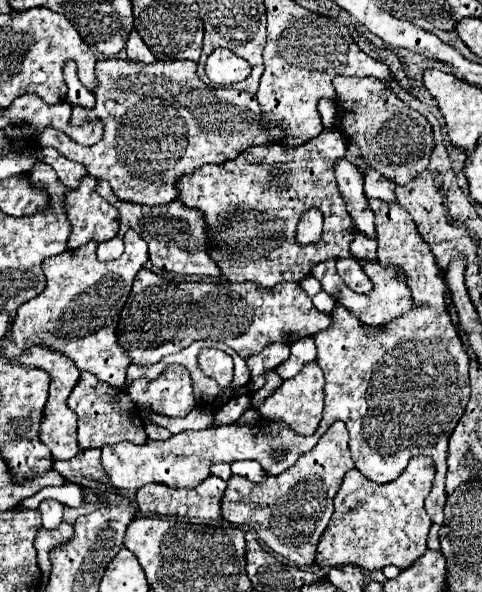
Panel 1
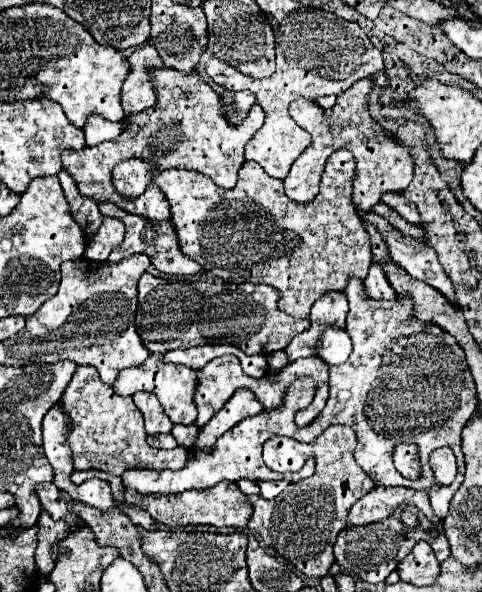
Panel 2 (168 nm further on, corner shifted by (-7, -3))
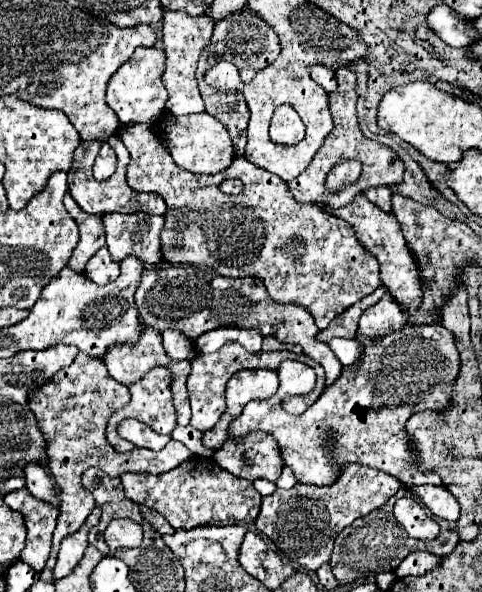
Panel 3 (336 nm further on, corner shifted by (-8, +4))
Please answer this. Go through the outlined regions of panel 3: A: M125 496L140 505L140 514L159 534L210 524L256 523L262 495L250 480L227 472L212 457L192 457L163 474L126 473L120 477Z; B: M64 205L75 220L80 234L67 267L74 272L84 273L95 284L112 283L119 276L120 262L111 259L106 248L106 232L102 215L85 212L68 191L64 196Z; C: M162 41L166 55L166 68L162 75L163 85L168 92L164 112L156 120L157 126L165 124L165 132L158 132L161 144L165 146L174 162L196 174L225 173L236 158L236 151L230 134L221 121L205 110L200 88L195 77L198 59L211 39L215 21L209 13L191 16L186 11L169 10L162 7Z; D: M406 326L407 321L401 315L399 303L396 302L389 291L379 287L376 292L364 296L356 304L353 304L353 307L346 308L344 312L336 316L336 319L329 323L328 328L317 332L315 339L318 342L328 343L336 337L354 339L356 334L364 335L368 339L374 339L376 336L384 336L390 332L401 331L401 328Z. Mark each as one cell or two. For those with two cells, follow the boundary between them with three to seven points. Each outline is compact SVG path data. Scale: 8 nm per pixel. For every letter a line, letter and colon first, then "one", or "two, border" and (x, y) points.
A: two, border (140, 505), (144, 504), (158, 512), (174, 528)
B: two, border (105, 246), (103, 245), (86, 262), (84, 272)
C: two, border (165, 109), (175, 115), (205, 112)
D: two, border (385, 290), (374, 303), (369, 305), (360, 314), (357, 320), (357, 333)

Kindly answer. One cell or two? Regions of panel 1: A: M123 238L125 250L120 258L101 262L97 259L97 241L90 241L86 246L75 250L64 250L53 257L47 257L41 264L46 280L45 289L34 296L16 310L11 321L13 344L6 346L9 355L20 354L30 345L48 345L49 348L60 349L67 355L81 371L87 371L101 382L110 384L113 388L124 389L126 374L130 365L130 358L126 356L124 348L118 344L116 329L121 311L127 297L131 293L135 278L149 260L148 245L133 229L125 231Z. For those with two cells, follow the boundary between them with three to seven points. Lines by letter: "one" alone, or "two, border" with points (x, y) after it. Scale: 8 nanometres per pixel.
A: one

